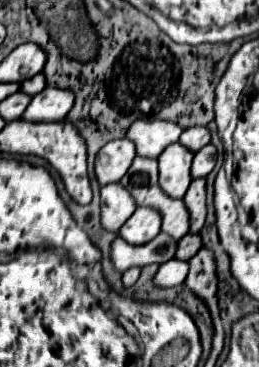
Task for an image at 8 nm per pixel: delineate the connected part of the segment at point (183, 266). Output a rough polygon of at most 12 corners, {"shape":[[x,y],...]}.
{"shape":[[169,260],[159,266],[155,284],[167,288],[183,284],[187,262]]}

